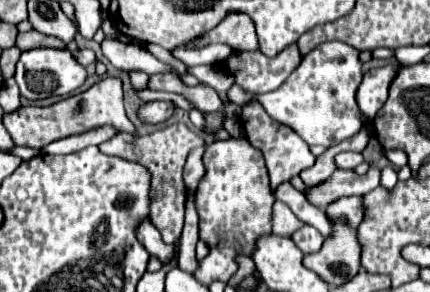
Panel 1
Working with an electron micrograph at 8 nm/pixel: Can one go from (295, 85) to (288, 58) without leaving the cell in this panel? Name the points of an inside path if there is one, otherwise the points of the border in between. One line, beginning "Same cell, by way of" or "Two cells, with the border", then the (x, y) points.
Two cells, with the border (257, 98), (259, 97), (259, 95), (277, 90), (288, 79), (288, 76), (290, 76), (290, 74), (292, 74), (292, 72), (300, 65), (303, 55)

